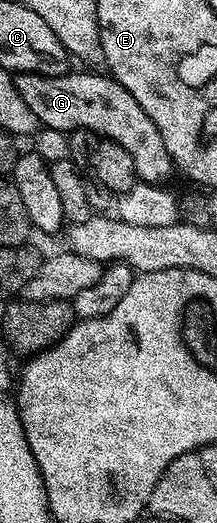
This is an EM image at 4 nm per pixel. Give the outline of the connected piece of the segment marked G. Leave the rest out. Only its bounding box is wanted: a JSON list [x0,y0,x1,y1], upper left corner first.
[16,73,175,183]

